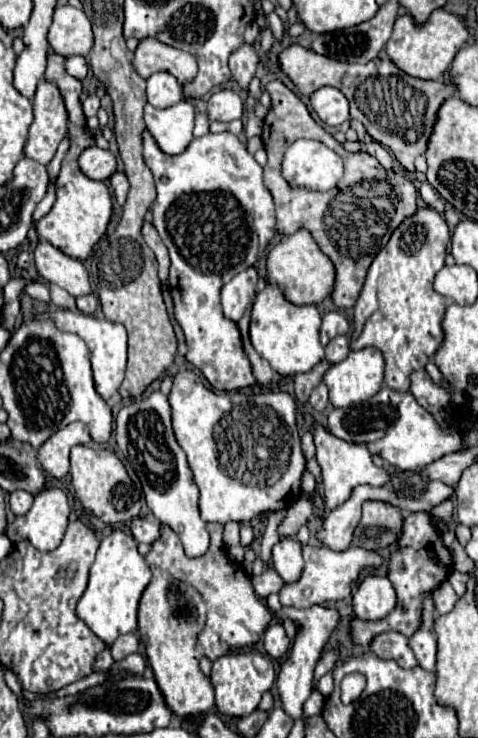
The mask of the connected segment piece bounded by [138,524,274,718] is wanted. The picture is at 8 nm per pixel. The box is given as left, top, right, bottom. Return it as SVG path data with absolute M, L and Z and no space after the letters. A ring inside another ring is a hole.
M160 524L162 534L156 542L152 542L150 552L146 554L146 562L152 570L152 580L142 592L140 608L138 608L138 628L140 628L142 644L146 648L148 664L154 670L154 678L166 698L166 704L180 718L206 714L214 706L214 688L210 680L202 674L200 660L208 656L214 662L216 658L224 656L230 650L256 644L262 638L262 632L274 620L268 606L254 594L254 586L246 570L228 558L228 550L222 542L224 526L208 524L206 528L210 534L208 552L200 558L188 558L180 546L180 538L176 536L176 532L170 526Z

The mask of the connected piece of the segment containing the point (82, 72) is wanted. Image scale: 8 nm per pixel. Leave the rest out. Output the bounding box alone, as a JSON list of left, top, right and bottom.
[66,56,88,80]

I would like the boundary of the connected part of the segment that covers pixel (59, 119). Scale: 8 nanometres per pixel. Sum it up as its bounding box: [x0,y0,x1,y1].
[24,80,68,164]

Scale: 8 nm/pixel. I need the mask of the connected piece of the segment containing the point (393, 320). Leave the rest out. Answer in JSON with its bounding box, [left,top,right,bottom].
[350,208,450,392]

